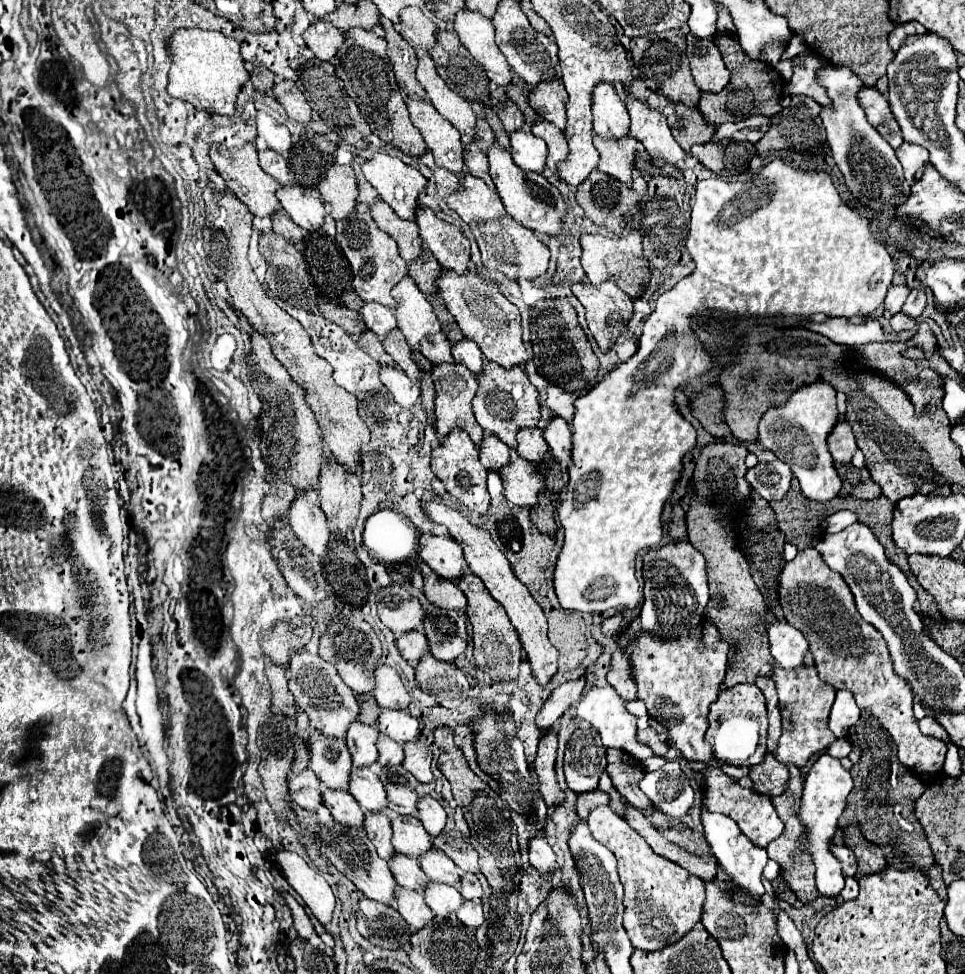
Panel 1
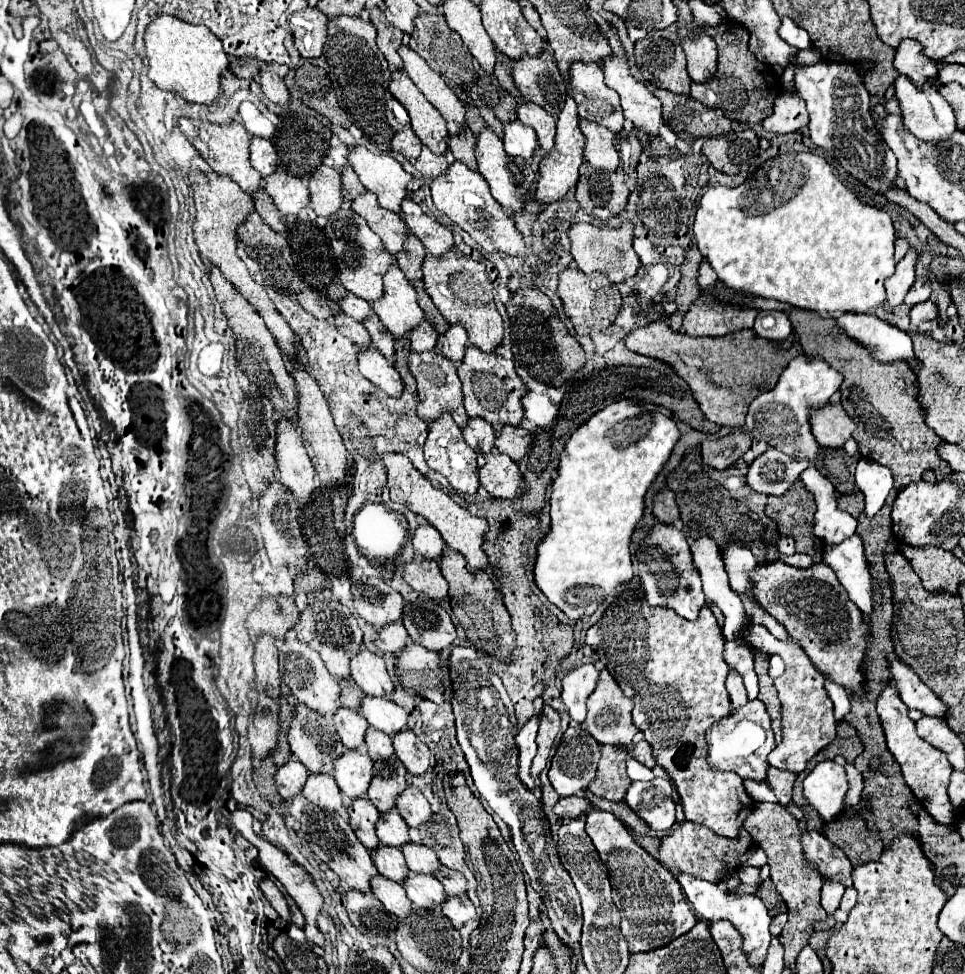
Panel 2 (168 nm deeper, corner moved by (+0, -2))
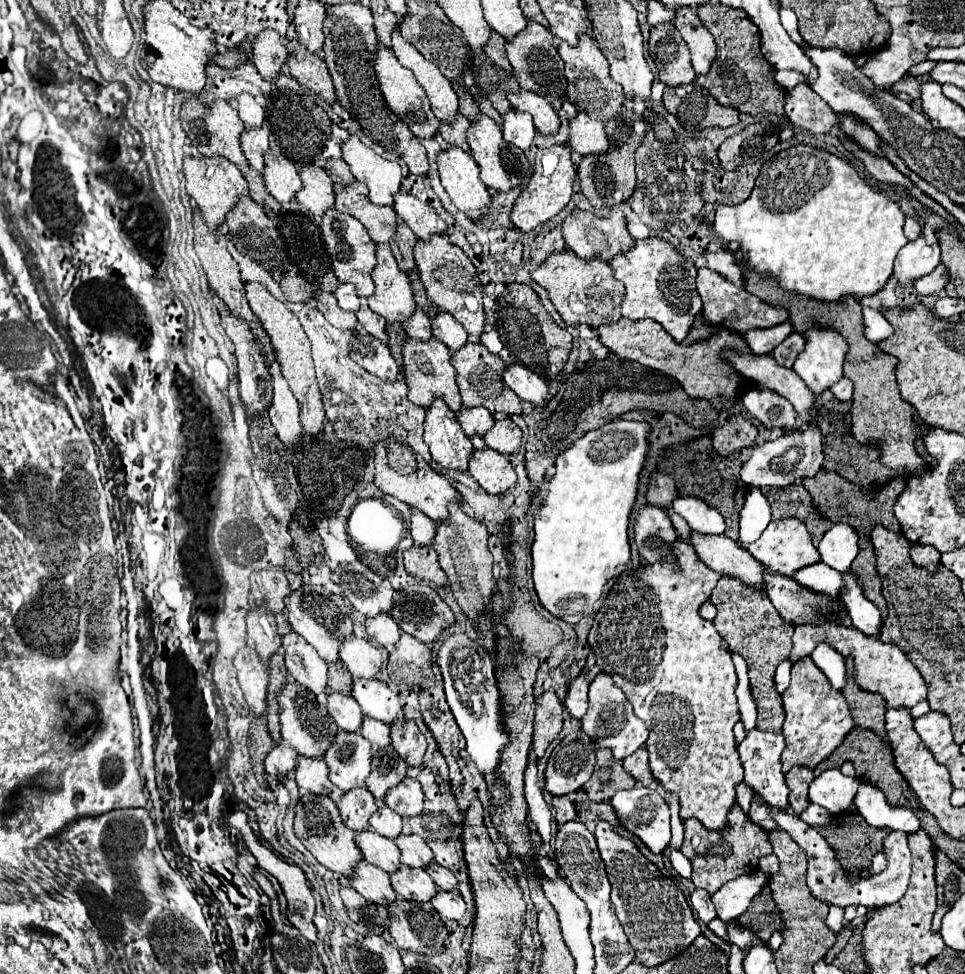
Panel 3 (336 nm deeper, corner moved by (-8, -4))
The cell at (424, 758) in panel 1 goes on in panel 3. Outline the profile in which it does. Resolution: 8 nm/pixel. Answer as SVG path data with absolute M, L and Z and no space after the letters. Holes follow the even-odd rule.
M403 718L391 724L391 740L393 740L393 748L397 750L397 754L409 766L423 766L427 740L413 720Z

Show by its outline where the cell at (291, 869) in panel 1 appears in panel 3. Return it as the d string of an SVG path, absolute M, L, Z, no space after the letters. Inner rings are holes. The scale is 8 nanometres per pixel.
M243 810L233 812L233 814L229 816L227 822L243 834L243 840L245 840L249 852L257 858L259 866L265 868L269 874L273 874L273 876L279 880L279 884L281 884L281 888L283 888L283 892L285 892L285 898L287 898L287 918L289 918L289 922L291 922L295 928L299 928L299 932L301 932L307 940L317 942L317 940L319 940L319 938L317 938L317 928L315 928L315 924L313 924L313 916L315 916L315 898L313 898L311 888L309 888L309 884L307 884L305 872L303 872L299 866L285 862L285 860L283 860L281 856L277 856L273 850L265 848L265 846L261 844L261 840L255 836L255 832L251 830L249 820L247 820L247 814L245 814Z

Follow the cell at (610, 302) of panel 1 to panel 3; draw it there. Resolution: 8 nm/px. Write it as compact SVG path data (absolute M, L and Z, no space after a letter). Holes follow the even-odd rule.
M571 250L555 252L541 264L537 270L531 272L531 278L547 288L551 302L555 304L557 312L569 326L603 326L617 322L621 318L621 304L625 298L625 288L619 280L613 278L613 270L605 260L581 260Z

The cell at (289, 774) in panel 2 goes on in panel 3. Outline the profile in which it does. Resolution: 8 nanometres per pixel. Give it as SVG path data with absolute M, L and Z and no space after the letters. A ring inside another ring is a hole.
M277 744L265 758L265 770L273 780L281 780L287 774L293 774L297 766L297 752L287 744Z

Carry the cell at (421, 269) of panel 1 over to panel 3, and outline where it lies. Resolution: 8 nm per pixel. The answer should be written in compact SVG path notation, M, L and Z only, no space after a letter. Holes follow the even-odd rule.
M399 224L395 238L391 240L391 252L397 258L397 264L403 272L415 270L417 264L413 260L413 248L417 244L417 236L411 232L411 228L407 224Z

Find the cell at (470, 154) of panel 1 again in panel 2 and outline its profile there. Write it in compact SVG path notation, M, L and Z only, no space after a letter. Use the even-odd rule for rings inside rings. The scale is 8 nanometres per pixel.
M463 130L459 134L449 136L449 150L457 160L463 160L469 168L477 170L477 160L475 160L475 136L471 130Z

